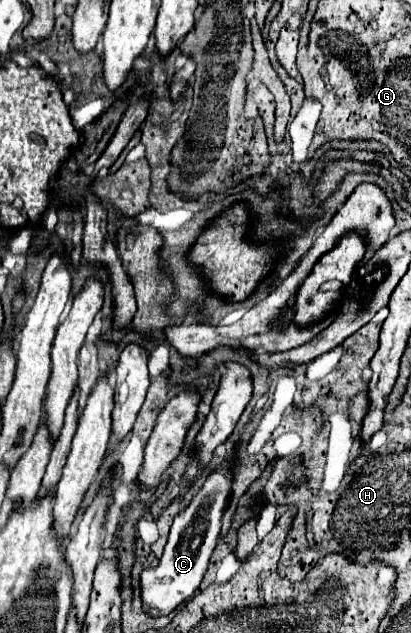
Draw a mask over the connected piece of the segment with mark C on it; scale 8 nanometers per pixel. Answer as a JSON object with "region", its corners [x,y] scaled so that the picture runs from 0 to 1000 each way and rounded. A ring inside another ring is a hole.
{"region":[[[574,714],[540,727],[526,742],[516,742],[496,761],[496,768],[472,780],[467,793],[428,812],[423,828],[414,834],[409,859],[399,866],[394,885],[384,897],[355,897],[341,910],[345,923],[345,954],[355,957],[355,967],[380,973],[380,970],[414,970],[428,964],[453,945],[462,945],[477,929],[487,926],[506,891],[511,878],[530,859],[535,837],[540,837],[540,815],[555,799],[555,787],[564,780],[564,761],[569,761],[569,736],[574,736]]]}

